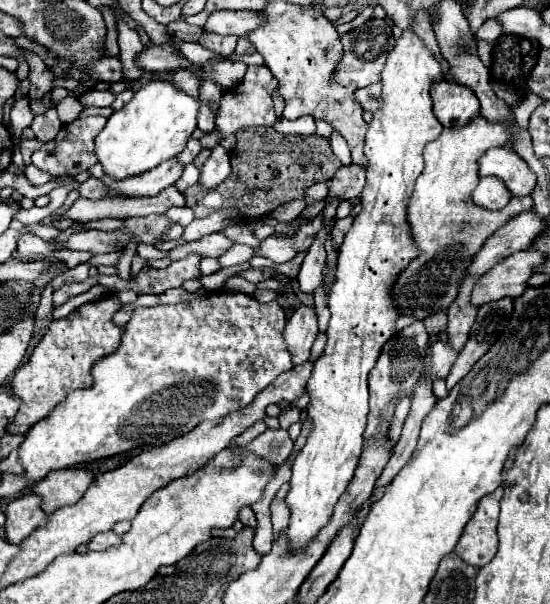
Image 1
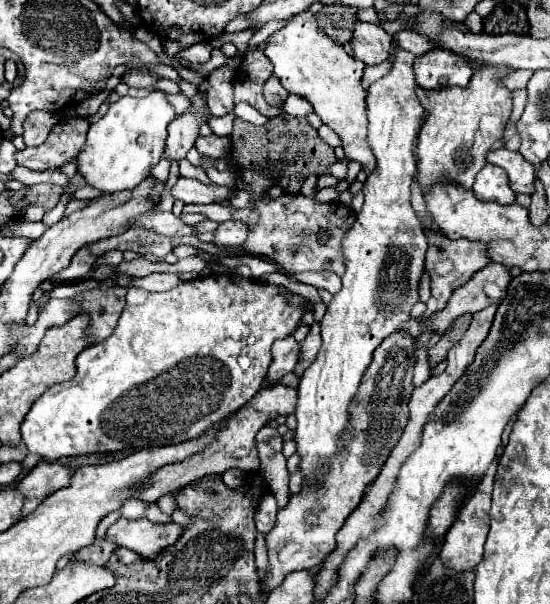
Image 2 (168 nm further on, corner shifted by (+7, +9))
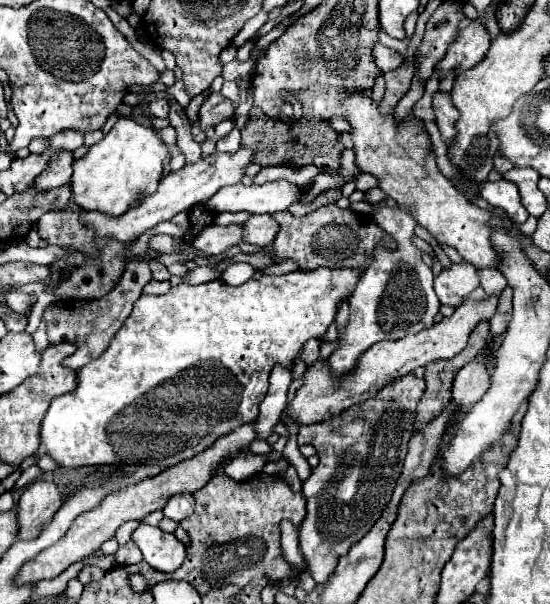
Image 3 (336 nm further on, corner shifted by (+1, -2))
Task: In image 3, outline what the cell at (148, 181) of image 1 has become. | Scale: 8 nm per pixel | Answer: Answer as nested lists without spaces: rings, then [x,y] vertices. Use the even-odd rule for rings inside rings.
[[[213,92],[203,102],[195,124],[199,124],[201,130],[207,130],[207,128],[213,128],[213,126],[217,126],[219,122],[223,122],[227,118],[233,118],[233,114],[235,114],[233,104],[227,98],[223,98],[219,92]]]

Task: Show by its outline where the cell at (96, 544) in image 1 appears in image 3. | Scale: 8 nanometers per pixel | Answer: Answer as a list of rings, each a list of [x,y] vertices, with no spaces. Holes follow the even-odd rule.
[[[141,524],[135,528],[131,534],[131,544],[135,544],[143,554],[143,560],[159,572],[177,570],[185,558],[185,544],[155,526]]]

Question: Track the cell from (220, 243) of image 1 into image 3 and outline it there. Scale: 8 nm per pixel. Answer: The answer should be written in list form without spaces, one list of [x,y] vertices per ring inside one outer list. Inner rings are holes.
[[[269,214],[251,216],[243,226],[243,242],[265,248],[267,244],[271,244],[277,230],[279,230],[279,224]]]

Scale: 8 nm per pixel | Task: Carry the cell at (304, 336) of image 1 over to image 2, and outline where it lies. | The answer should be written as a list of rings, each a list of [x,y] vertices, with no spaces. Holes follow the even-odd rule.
[[[293,335],[273,343],[273,349],[271,349],[273,363],[267,373],[267,383],[269,383],[267,387],[279,383],[285,373],[291,373],[295,369],[297,355],[299,355],[299,343],[293,339]]]

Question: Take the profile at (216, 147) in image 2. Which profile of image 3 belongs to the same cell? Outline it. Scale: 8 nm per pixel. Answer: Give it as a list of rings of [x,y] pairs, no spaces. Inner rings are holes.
[[[233,128],[225,138],[217,140],[217,148],[213,154],[221,154],[221,152],[237,152],[239,150],[239,142],[241,142],[241,132],[237,128]]]

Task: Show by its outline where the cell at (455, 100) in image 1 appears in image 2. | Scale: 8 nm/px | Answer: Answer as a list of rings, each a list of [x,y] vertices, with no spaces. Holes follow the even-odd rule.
[[[431,49],[413,63],[417,85],[423,89],[441,89],[445,85],[465,87],[473,75],[471,61],[449,49]]]

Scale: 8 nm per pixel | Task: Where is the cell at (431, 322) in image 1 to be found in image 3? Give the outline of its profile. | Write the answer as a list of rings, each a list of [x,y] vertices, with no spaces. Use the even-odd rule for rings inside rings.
[[[453,262],[435,276],[435,294],[445,306],[459,306],[475,288],[479,288],[479,272],[469,262]]]

